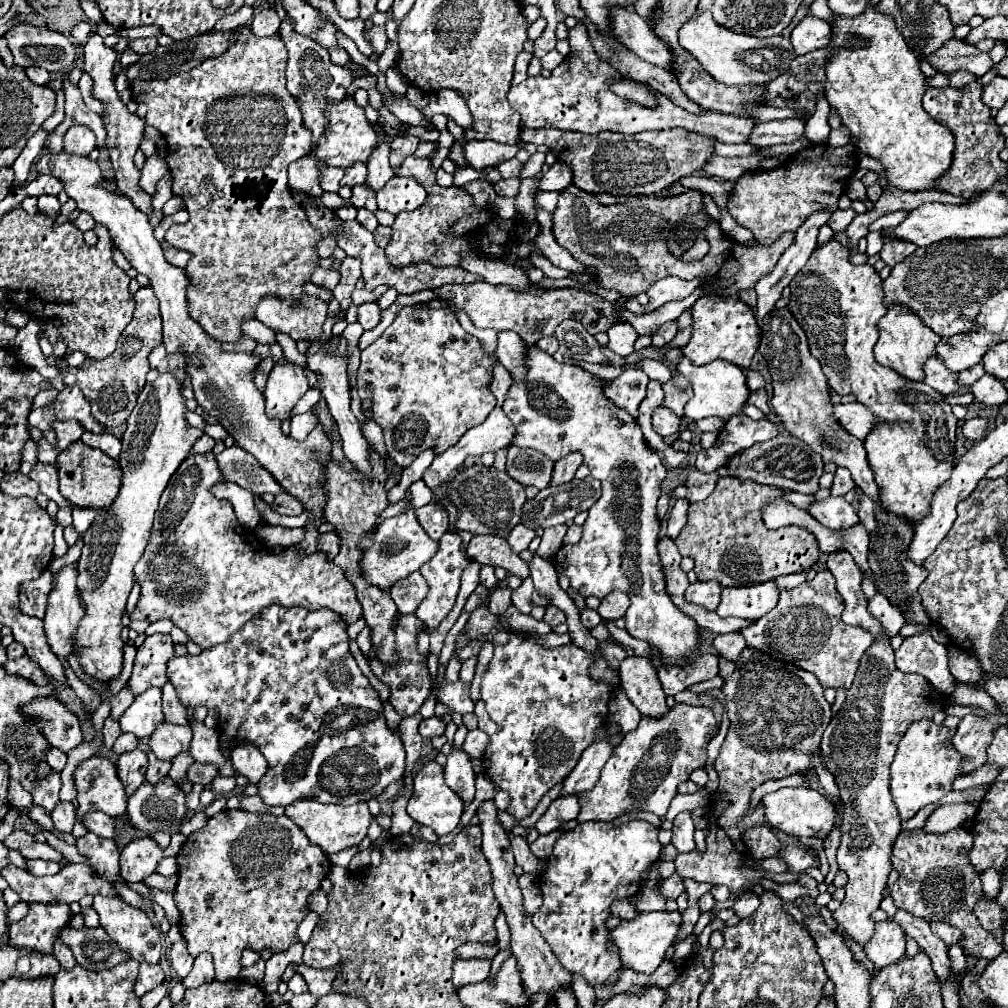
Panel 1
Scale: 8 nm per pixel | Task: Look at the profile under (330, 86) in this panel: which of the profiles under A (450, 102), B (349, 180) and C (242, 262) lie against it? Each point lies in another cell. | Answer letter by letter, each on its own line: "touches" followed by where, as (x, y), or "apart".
A: apart
B: apart
C: touches (292, 94)

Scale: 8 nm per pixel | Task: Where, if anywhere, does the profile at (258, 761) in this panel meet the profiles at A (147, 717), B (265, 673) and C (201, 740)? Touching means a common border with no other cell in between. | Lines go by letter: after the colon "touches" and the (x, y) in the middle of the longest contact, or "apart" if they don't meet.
A: apart
B: touches (261, 754)
C: touches (245, 776)

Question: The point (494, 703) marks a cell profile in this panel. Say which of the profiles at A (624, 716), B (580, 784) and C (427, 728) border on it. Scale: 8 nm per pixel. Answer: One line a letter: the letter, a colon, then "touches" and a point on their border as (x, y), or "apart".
A: touches (608, 705)
B: touches (580, 758)
C: apart

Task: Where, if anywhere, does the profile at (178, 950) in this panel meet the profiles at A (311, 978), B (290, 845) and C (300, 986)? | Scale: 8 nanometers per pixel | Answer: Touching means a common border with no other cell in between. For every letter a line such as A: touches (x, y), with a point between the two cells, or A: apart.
A: apart
B: touches (187, 948)
C: apart

